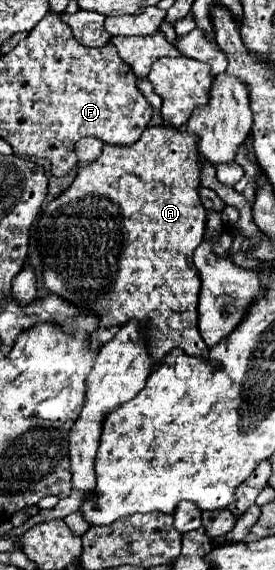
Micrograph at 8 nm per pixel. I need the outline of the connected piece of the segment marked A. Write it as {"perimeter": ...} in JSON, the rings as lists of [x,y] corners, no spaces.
{"perimeter":[[[147,127],[143,135],[139,137],[137,143],[133,145],[103,145],[103,153],[99,159],[93,163],[81,167],[73,179],[73,183],[57,195],[53,201],[47,203],[47,207],[37,215],[35,221],[35,233],[37,233],[37,243],[41,251],[41,265],[43,265],[43,285],[49,293],[63,297],[69,301],[73,307],[83,309],[83,311],[93,311],[99,315],[99,329],[111,329],[111,327],[123,327],[129,321],[137,321],[143,335],[145,335],[146,347],[152,357],[153,368],[156,369],[174,347],[181,349],[187,355],[195,357],[209,357],[209,347],[199,335],[197,327],[197,303],[199,303],[199,273],[191,261],[193,251],[201,243],[205,235],[205,221],[207,221],[207,211],[199,201],[197,195],[199,187],[199,153],[197,153],[197,137],[185,133],[185,131],[173,131],[167,127]]]}

